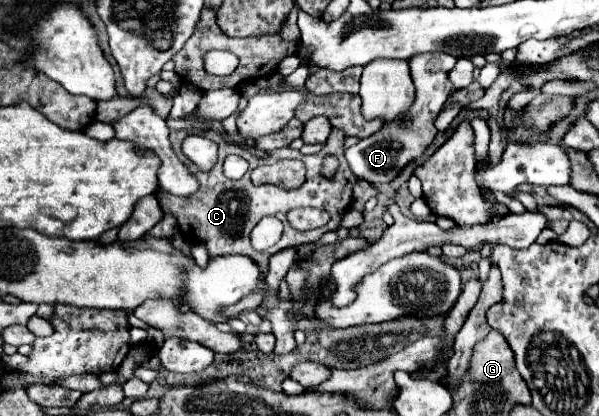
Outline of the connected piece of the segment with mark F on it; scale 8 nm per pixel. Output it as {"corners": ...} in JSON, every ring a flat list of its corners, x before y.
{"corners":[[427,52,427,54,409,58,411,78,417,88,417,94,415,94,415,102,413,102,411,110,405,114,405,118,401,118,401,120,407,120,407,126,399,128,397,126,399,120,395,120,389,126,375,132,373,136,363,138,357,146,345,150,345,158,357,178,367,180,371,184,391,182,403,166,407,166,411,160,415,160,423,154,423,150,433,142,433,138,437,134,437,128,433,126,433,122,435,122,437,114,441,112,447,96,453,94,453,90,455,90,449,82,449,70,455,66,455,62,457,62,457,58,445,56,445,52]]}

